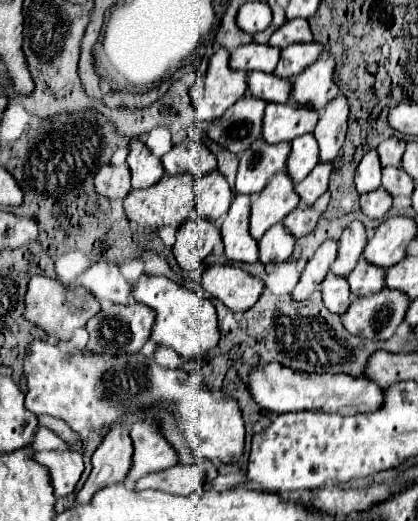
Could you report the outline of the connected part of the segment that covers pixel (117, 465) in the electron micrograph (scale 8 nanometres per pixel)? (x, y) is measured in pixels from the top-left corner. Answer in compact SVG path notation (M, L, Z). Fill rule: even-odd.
M114 424L110 432L104 436L104 442L92 456L92 472L86 480L84 488L76 494L78 504L86 504L96 490L104 484L116 484L124 480L124 474L132 464L132 440L128 424ZM102 472L102 484L98 480Z

